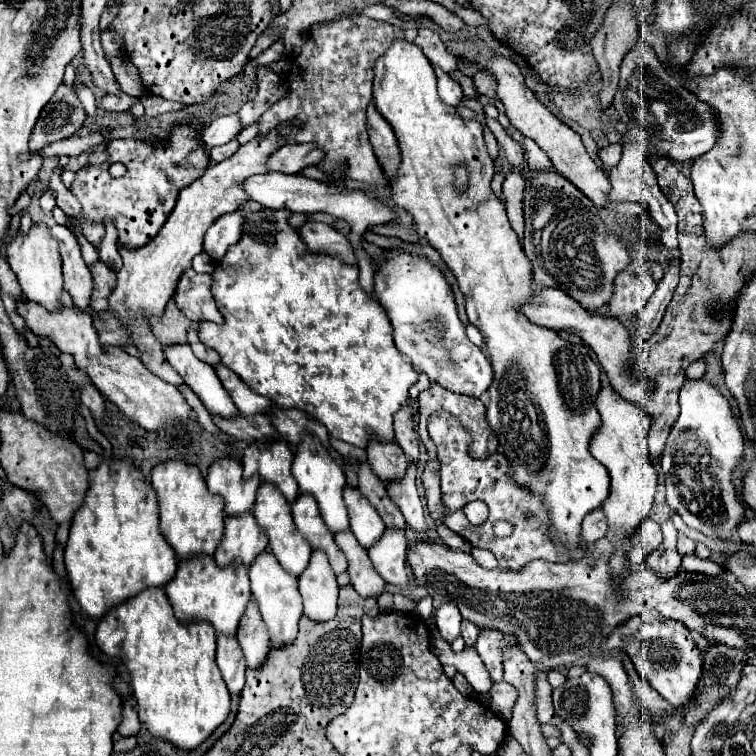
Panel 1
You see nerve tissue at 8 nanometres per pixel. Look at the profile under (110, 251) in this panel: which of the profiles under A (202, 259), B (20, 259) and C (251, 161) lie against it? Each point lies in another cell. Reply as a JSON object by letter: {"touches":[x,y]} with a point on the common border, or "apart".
{"A":"apart","B":"apart","C":{"touches":[120,256]}}

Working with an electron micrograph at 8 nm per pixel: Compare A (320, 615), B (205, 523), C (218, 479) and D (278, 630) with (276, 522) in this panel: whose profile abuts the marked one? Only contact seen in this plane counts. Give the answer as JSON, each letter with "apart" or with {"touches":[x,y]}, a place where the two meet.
{"A":{"touches":[307,565]},"B":"apart","C":{"touches":[255,495]},"D":{"touches":[280,564]}}

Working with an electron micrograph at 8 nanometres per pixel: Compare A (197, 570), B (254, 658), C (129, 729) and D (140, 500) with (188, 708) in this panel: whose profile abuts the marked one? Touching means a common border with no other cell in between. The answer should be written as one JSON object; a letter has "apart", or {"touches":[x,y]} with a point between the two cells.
{"A":{"touches":[188,621]},"B":"apart","C":{"touches":[136,710]},"D":{"touches":[129,598]}}

